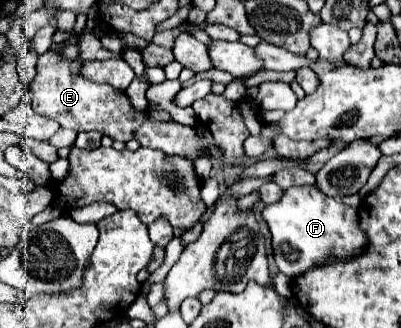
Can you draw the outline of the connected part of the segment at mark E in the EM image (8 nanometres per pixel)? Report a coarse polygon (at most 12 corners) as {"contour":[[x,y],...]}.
{"contour":[[41,55],[25,89],[63,129],[195,163],[195,127],[151,121],[123,89],[83,77],[83,59]]}

